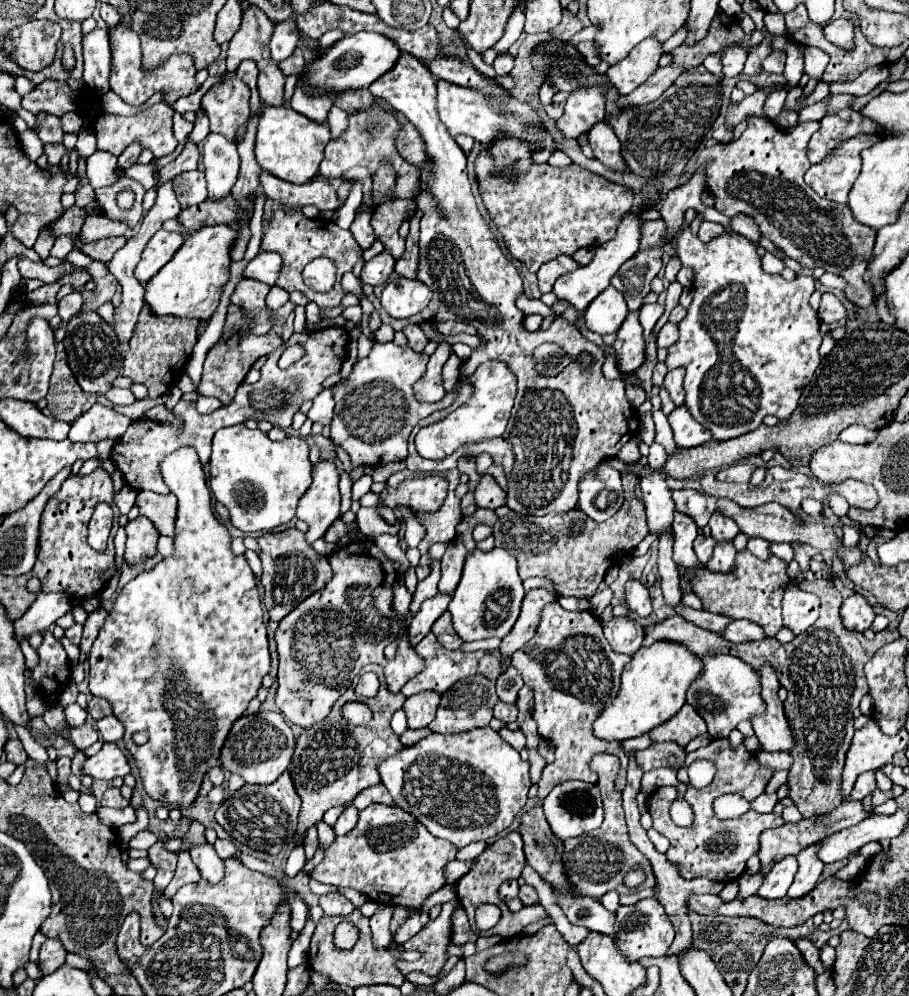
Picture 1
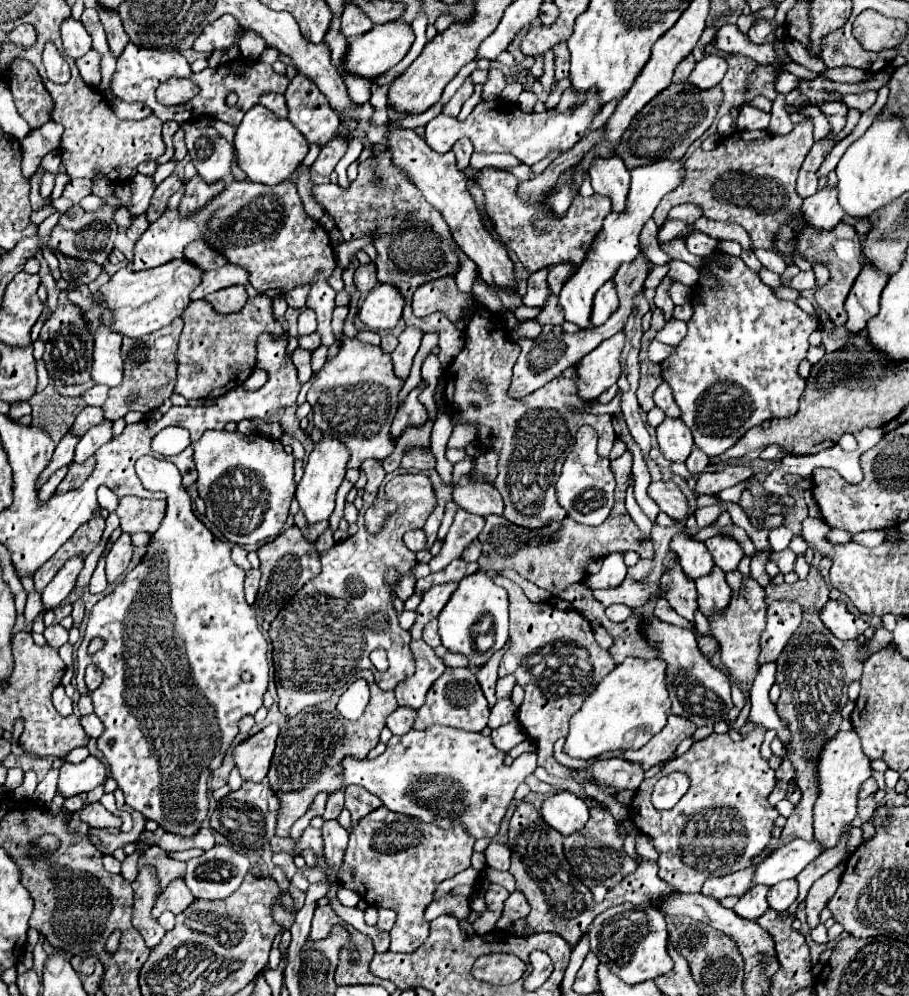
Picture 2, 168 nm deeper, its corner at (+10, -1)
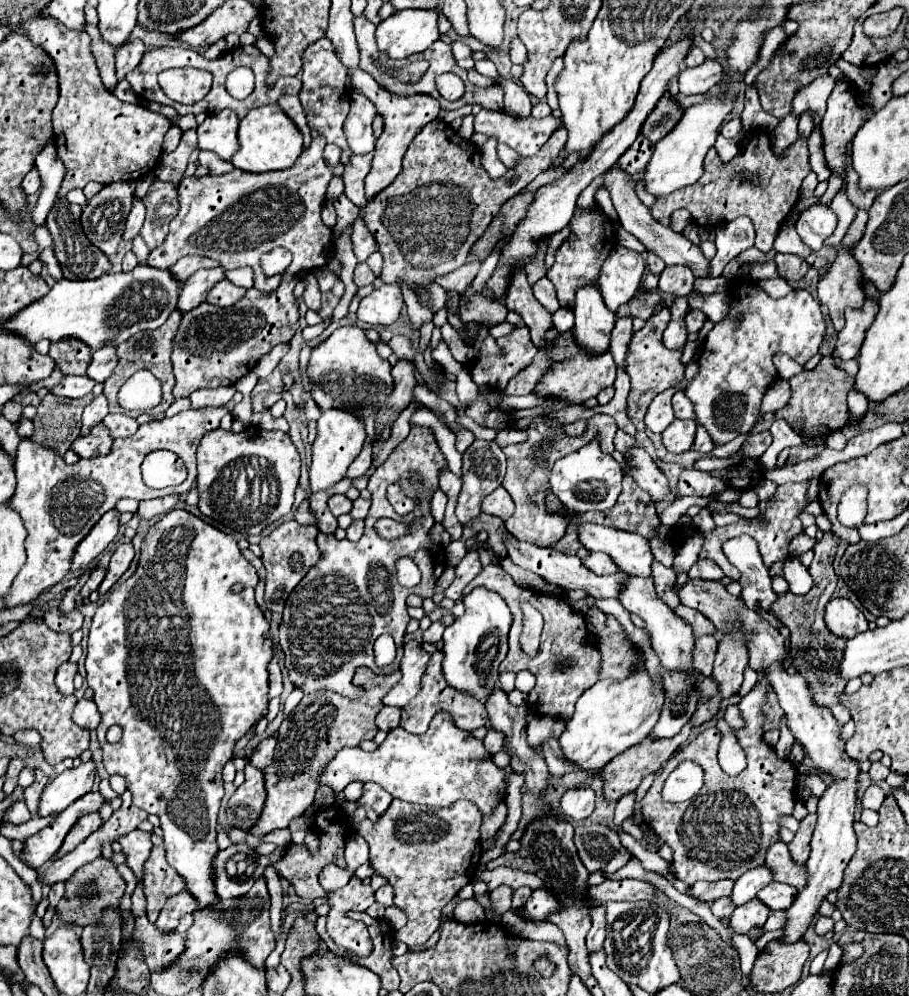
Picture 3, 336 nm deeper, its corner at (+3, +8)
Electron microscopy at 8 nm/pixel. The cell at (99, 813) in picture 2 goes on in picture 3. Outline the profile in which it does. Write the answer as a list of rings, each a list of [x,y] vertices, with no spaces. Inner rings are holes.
[[[89,813],[85,817],[81,817],[75,827],[69,831],[69,835],[65,837],[61,849],[57,851],[55,859],[59,859],[61,855],[67,855],[67,851],[73,851],[73,847],[77,847],[77,843],[83,843],[93,831],[97,831],[101,827],[101,817],[99,813]]]

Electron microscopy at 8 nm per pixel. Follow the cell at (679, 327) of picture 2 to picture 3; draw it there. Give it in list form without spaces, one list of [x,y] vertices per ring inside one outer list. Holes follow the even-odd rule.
[[[699,309],[689,311],[689,313],[687,313],[687,317],[685,317],[687,331],[689,331],[689,333],[697,333],[697,331],[703,327],[705,319],[707,319],[707,317],[705,317],[705,313],[703,313],[703,311],[699,311]]]

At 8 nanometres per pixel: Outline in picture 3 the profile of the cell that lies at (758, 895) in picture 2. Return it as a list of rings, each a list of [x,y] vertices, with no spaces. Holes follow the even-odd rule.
[[[751,899],[749,903],[737,907],[731,913],[729,927],[739,935],[747,935],[747,931],[751,931],[753,927],[763,927],[767,917],[769,917],[769,909],[759,899]]]

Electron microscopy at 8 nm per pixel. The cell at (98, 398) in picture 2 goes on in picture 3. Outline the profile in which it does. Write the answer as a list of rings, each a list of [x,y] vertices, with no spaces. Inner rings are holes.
[[[65,375],[59,385],[49,389],[49,393],[57,395],[57,397],[67,397],[67,399],[79,399],[79,397],[89,395],[93,391],[93,385],[95,385],[95,381],[91,381],[85,375],[81,375],[81,377]]]

